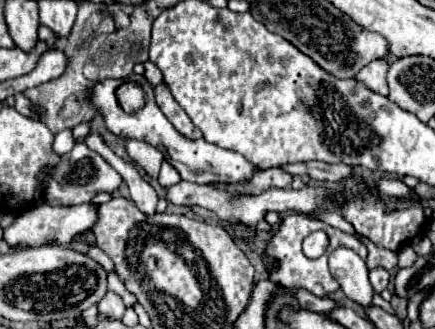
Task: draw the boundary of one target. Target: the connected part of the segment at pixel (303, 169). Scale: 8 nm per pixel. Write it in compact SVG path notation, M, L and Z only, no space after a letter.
M307 161L307 163L295 163L295 165L285 165L281 167L293 175L309 175L311 179L317 181L341 181L341 179L349 179L353 175L353 167L337 163L337 165L329 165L329 163L321 163L321 161Z

